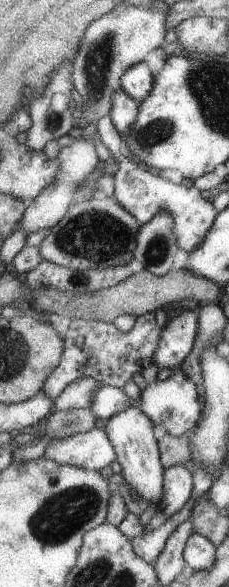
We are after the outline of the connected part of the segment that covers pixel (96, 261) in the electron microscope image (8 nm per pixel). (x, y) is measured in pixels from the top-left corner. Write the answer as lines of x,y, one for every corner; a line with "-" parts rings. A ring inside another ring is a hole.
97,195
87,200
79,199
68,215
41,244
45,260
56,262
75,270
102,270
130,264
138,250
138,236
145,225
130,214
115,197

